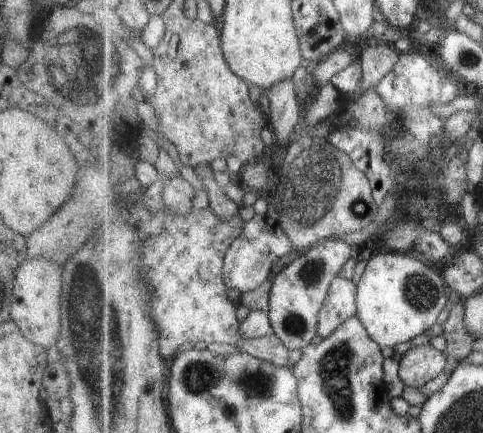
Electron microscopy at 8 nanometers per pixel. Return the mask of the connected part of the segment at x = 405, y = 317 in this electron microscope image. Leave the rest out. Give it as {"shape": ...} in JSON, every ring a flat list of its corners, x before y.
{"shape":[[377,249,367,253,367,264,358,283,357,317,368,328,372,336,381,347,395,347,399,343,411,341,429,331,435,323,442,322,445,317,445,305,451,292,446,282,435,273,431,267,421,263,419,259,410,257,408,253]]}

